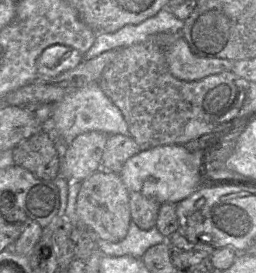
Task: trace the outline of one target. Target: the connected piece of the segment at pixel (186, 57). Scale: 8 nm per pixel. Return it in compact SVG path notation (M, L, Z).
M180 36L165 51L169 72L178 80L192 82L209 75L231 71L233 63L226 59L197 57Z

